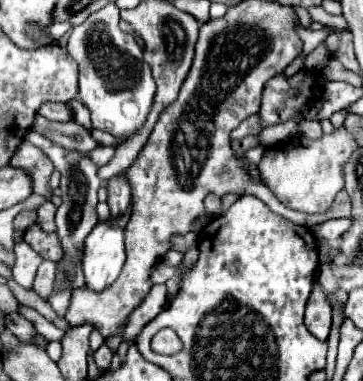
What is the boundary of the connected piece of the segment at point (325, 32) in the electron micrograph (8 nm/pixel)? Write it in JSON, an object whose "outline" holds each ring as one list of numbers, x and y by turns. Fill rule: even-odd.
{"outline":[[301,24,296,27,298,35,303,42,303,49,301,55,307,57,309,52,315,49,327,36,335,31,333,28,325,26,323,29,315,31,311,29,304,29]]}

